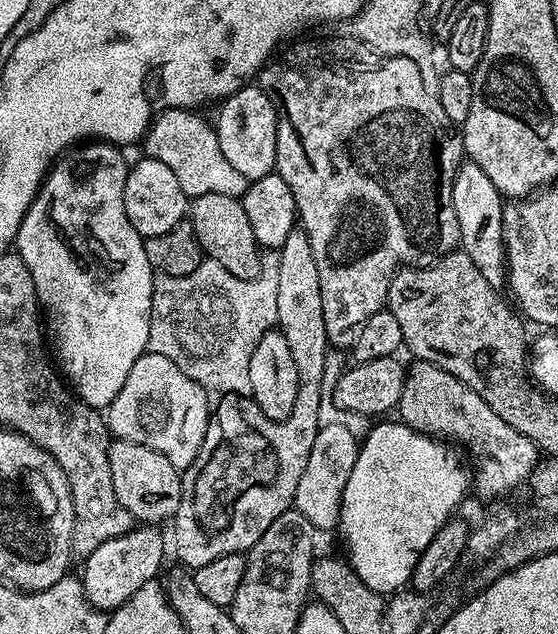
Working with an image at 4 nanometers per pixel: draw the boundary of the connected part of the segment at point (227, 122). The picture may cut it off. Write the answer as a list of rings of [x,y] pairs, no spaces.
[[[248,84],[222,99],[219,108],[219,119],[214,119],[213,125],[221,152],[225,152],[225,160],[229,160],[229,164],[233,164],[233,168],[237,168],[237,172],[249,180],[272,173],[277,156],[279,127],[279,110],[272,95],[258,85]]]

